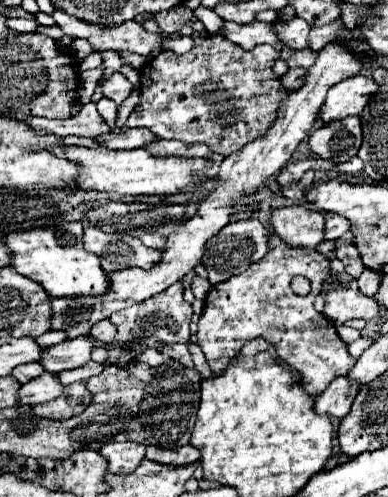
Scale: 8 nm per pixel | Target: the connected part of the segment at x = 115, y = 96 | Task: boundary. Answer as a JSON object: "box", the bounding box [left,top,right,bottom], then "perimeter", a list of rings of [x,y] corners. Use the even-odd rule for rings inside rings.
{"box":[102,73,132,105],"perimeter":[[[114,73],[104,81],[102,91],[104,91],[104,97],[108,97],[116,105],[120,105],[132,93],[132,83],[122,73]]]}

